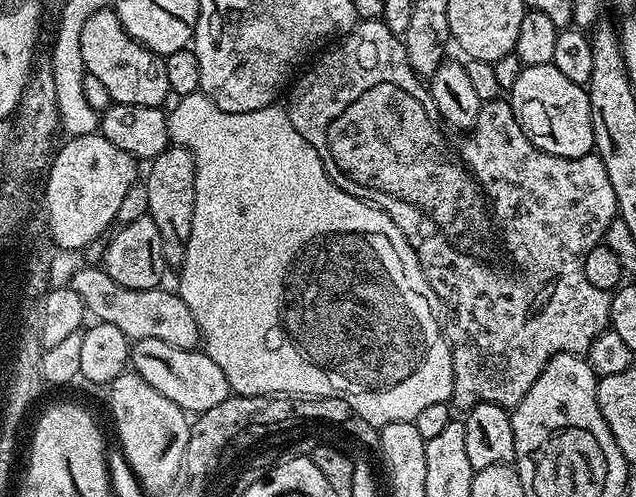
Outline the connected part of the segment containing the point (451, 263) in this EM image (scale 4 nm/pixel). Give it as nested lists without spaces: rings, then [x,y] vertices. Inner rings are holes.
[[[379,18],[368,19],[365,23],[364,20],[357,22],[356,26],[335,44],[335,47],[329,48],[330,51],[325,50],[319,56],[321,59],[313,65],[312,69],[304,76],[301,74],[295,80],[296,85],[294,83],[291,86],[290,92],[292,91],[292,93],[288,97],[288,103],[286,102],[286,110],[290,121],[294,121],[294,129],[298,129],[298,133],[302,133],[302,137],[306,137],[306,141],[310,141],[310,145],[314,145],[330,181],[334,181],[334,185],[338,185],[338,189],[386,212],[390,221],[394,221],[394,225],[398,225],[401,233],[408,238],[408,243],[414,249],[420,267],[424,271],[426,281],[436,294],[436,303],[442,308],[442,330],[452,354],[452,399],[456,401],[461,399],[464,405],[471,405],[479,401],[481,403],[497,403],[498,406],[505,409],[516,407],[522,401],[522,397],[526,397],[524,359],[528,362],[529,376],[535,377],[538,373],[542,373],[545,365],[558,353],[570,353],[571,355],[587,353],[593,341],[603,331],[609,330],[611,294],[598,289],[595,285],[590,285],[590,281],[586,281],[584,272],[584,257],[590,253],[592,247],[597,246],[603,240],[600,238],[607,233],[612,218],[615,220],[618,215],[614,185],[606,173],[603,159],[595,153],[582,157],[558,157],[554,153],[546,153],[542,149],[538,149],[532,144],[530,137],[526,137],[526,133],[522,133],[522,125],[518,125],[518,121],[514,117],[511,102],[504,97],[480,104],[478,121],[470,131],[470,134],[480,141],[470,141],[470,134],[457,133],[455,130],[449,129],[434,105],[425,80],[412,70],[403,38],[391,32]],[[476,171],[480,173],[480,177],[488,179],[490,185],[494,185],[494,201],[488,191],[488,185],[484,185],[484,181],[478,177]]]

